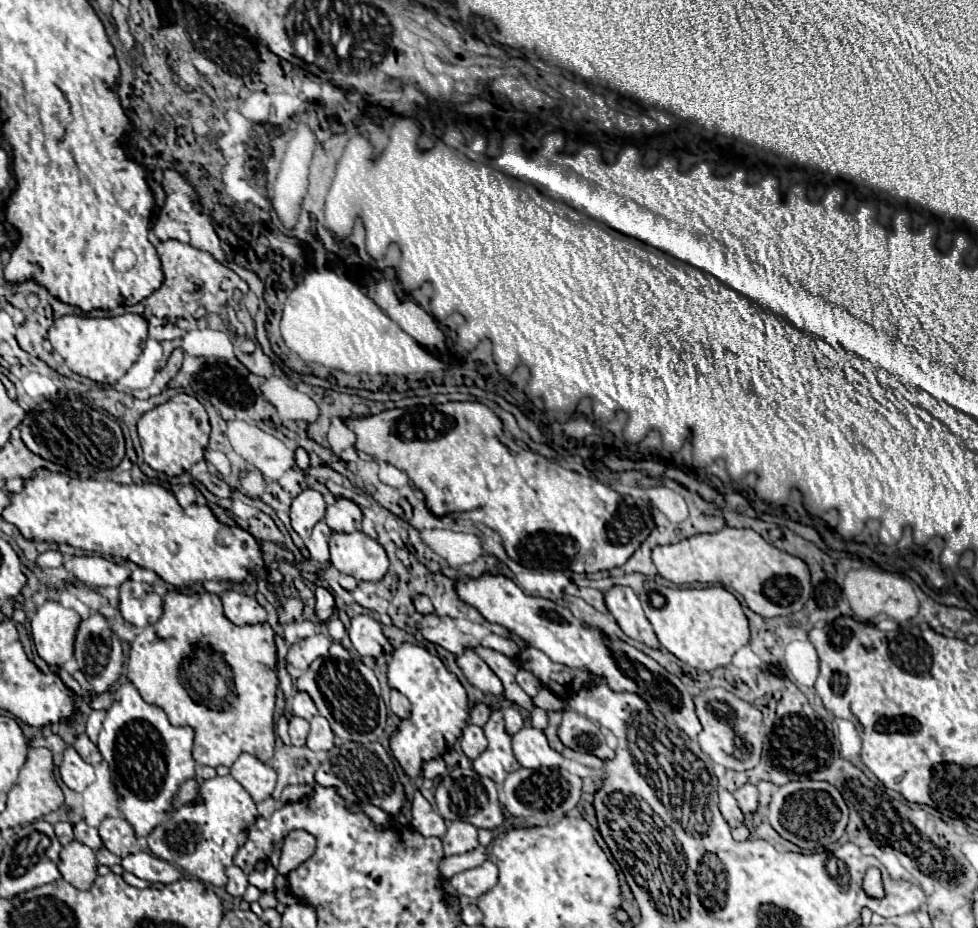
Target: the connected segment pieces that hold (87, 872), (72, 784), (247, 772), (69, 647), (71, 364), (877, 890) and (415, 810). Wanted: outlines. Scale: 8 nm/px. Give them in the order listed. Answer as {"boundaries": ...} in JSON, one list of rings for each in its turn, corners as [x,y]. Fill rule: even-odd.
{"boundaries":[[[[72,840],[60,852],[58,870],[66,882],[78,890],[90,890],[96,878],[96,858],[94,850]]],[[[66,746],[64,750],[62,762],[60,762],[60,776],[64,784],[76,792],[82,792],[86,786],[90,786],[96,780],[94,768],[86,764],[72,746]]],[[[246,752],[240,754],[240,758],[230,766],[230,774],[250,792],[254,802],[266,800],[274,792],[278,778],[270,764],[260,762],[256,756]]],[[[46,602],[32,616],[32,638],[40,658],[50,666],[64,666],[74,658],[74,636],[82,618],[60,602]]],[[[68,314],[54,320],[48,330],[48,340],[64,358],[68,368],[80,376],[100,384],[116,384],[128,368],[138,360],[148,338],[148,322],[140,314],[122,314],[114,318],[90,318]]],[[[870,868],[864,876],[864,882],[862,882],[862,888],[864,892],[870,896],[870,898],[884,898],[884,886],[882,886],[882,874],[878,868]]],[[[416,794],[412,800],[412,828],[424,836],[442,838],[446,834],[444,818],[430,806],[430,802],[422,794]]]]}

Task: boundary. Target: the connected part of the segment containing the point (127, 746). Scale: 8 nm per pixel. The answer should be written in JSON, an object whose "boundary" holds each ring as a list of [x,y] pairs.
{"boundary":[[[132,682],[116,690],[116,700],[106,712],[98,748],[112,770],[112,782],[118,792],[118,808],[132,824],[138,836],[146,838],[170,812],[170,804],[178,786],[186,778],[194,778],[192,758],[194,730],[190,726],[172,726],[166,712],[148,704]]]}

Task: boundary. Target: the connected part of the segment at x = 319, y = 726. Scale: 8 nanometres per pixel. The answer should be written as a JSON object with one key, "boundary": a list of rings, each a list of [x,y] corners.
{"boundary":[[[316,714],[312,720],[310,720],[310,734],[308,734],[308,742],[306,746],[314,752],[318,750],[330,750],[334,746],[334,732],[328,724],[328,720],[320,714]]]}

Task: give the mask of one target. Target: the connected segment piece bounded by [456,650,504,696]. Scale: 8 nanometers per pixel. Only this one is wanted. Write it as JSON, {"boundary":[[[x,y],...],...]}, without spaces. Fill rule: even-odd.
{"boundary":[[[464,650],[464,654],[456,656],[456,664],[460,666],[466,680],[472,686],[480,688],[484,694],[502,696],[504,688],[502,688],[500,678],[490,670],[490,666],[474,650]]]}

